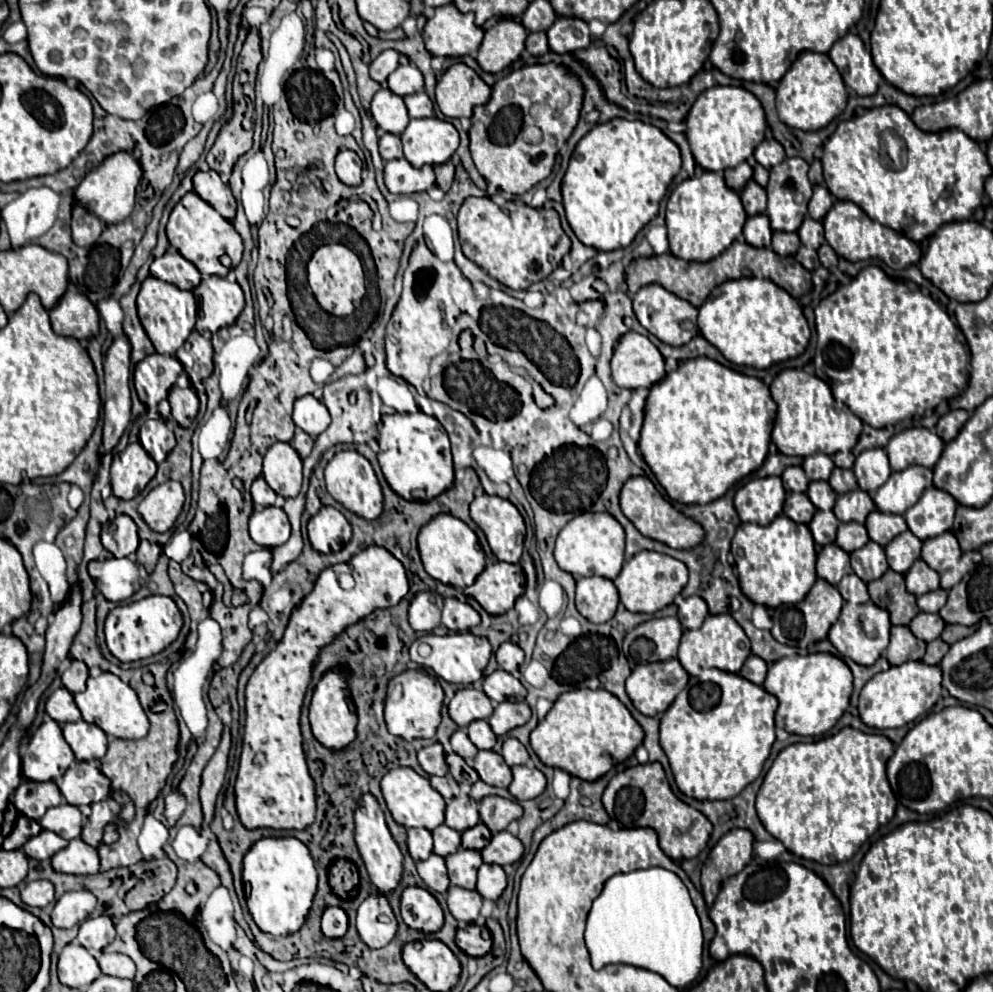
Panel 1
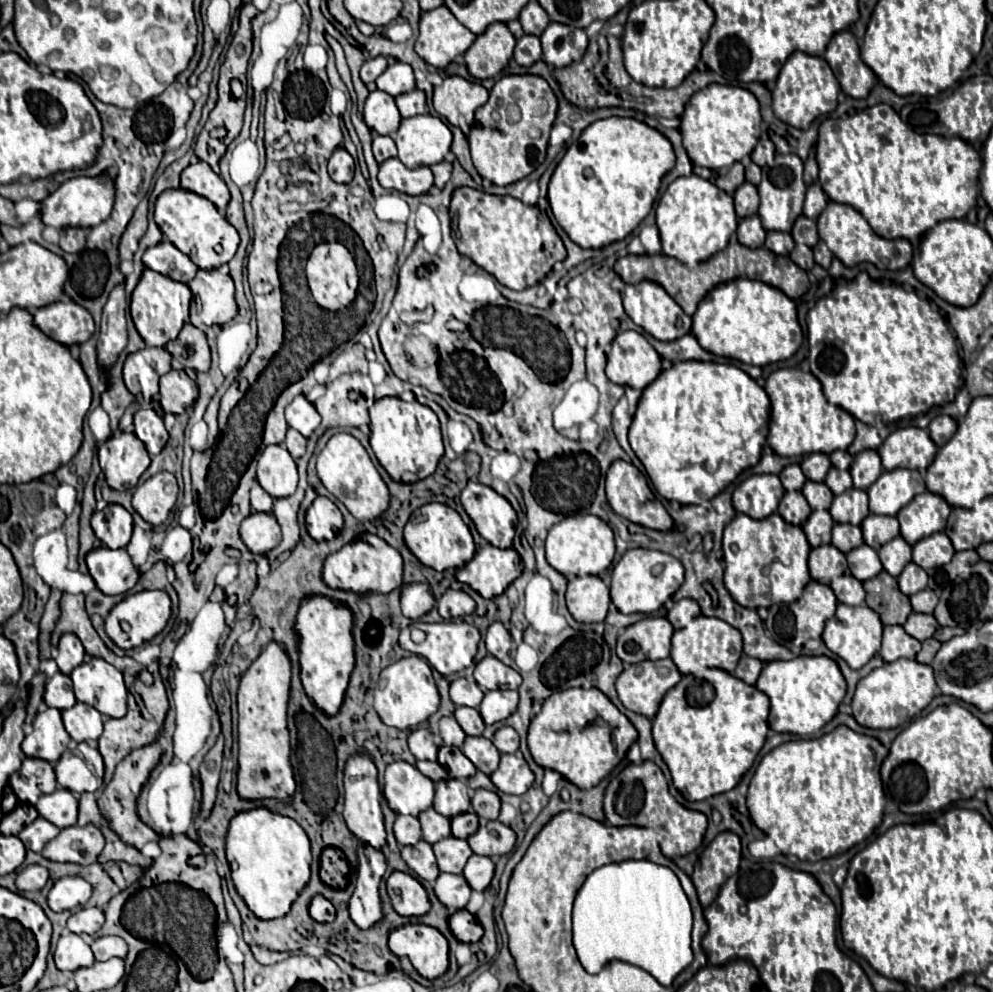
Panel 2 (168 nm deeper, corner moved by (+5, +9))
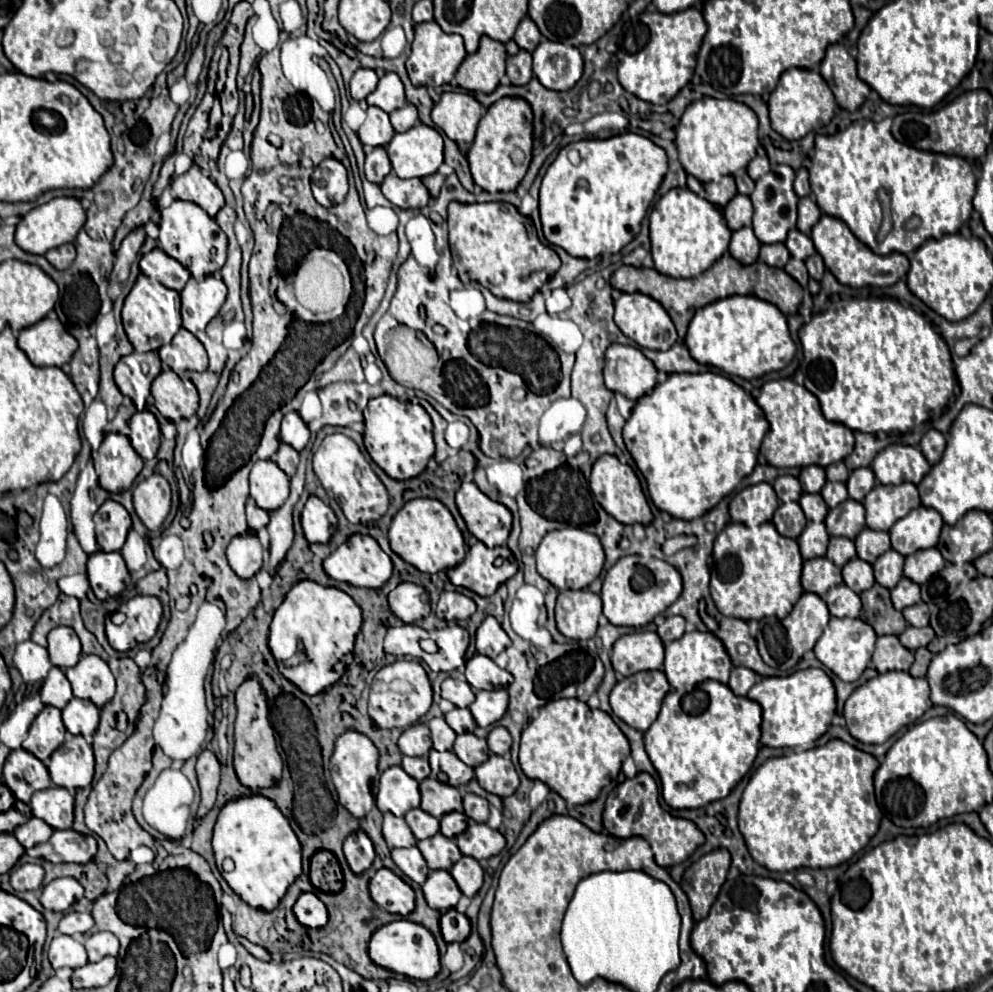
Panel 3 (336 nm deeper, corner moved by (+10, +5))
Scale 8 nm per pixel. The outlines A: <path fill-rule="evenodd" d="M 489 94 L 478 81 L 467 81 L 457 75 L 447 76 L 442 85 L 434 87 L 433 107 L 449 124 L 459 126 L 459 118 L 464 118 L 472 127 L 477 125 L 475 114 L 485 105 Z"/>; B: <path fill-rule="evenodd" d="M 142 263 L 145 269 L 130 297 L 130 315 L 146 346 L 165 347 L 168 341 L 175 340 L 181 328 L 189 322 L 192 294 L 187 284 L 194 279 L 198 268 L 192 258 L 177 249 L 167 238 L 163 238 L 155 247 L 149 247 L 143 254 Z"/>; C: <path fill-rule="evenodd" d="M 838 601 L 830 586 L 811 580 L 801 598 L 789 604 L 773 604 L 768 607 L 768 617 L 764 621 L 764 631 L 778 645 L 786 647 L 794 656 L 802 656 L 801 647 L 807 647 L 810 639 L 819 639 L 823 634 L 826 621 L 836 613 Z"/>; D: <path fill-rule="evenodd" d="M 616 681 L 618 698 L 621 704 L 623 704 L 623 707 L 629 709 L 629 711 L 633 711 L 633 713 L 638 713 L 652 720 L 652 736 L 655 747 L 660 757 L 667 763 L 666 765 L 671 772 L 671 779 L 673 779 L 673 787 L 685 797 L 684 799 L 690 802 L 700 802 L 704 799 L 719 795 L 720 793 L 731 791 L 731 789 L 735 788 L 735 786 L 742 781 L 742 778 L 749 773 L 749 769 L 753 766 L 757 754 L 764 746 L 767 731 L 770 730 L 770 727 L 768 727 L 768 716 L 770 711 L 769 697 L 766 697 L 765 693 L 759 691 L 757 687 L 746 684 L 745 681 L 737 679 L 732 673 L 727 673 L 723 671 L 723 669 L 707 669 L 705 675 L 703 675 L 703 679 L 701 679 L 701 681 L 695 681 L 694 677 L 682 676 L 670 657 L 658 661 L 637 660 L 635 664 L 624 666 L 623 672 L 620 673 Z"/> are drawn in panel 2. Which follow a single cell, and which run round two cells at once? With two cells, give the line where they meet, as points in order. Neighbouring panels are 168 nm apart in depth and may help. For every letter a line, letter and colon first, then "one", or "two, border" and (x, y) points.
A: one
B: two, border (145, 268), (156, 270), (186, 284)
C: one
D: two, border (682, 676), (662, 697), (654, 717), (651, 719)

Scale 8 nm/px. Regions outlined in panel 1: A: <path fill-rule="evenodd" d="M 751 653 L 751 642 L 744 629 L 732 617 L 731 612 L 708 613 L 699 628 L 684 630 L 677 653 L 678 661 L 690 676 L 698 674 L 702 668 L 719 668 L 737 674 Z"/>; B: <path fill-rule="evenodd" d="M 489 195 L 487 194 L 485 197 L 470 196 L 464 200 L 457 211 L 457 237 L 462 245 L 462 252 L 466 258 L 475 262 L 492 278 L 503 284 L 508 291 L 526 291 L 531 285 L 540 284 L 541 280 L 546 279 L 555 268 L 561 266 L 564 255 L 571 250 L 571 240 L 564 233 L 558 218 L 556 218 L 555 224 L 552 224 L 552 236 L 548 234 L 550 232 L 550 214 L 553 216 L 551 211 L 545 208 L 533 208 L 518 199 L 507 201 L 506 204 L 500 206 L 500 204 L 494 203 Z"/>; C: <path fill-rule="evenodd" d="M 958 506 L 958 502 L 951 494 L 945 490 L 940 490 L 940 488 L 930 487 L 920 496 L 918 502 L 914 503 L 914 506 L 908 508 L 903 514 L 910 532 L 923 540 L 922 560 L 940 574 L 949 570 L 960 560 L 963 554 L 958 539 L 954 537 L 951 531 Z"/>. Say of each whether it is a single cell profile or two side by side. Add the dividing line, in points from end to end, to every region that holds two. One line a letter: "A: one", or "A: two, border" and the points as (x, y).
A: one
B: one
C: two, border (950, 531), (947, 530), (938, 535), (927, 537), (923, 541)

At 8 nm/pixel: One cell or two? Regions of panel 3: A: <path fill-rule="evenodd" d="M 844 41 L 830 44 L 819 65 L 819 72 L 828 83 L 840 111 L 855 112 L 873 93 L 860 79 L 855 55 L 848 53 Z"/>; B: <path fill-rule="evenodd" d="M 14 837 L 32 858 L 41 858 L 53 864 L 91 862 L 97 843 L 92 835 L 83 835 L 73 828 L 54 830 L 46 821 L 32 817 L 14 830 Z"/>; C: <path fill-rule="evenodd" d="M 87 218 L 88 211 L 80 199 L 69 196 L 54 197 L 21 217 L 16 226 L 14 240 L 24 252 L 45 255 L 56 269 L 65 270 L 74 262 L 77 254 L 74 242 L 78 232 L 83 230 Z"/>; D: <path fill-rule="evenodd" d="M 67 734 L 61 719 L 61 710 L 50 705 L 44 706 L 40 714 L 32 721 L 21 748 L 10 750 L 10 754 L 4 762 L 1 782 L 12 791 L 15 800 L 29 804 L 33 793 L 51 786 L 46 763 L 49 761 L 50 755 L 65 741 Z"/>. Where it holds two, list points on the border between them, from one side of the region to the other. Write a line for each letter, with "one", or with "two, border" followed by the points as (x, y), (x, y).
A: one
B: two, border (55, 830), (46, 840), (25, 850)
C: two, border (73, 243), (59, 244), (50, 248), (44, 254)
D: two, border (21, 748), (31, 752), (45, 764)

